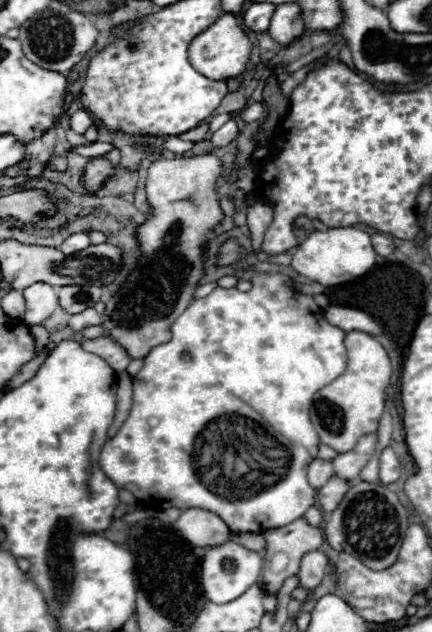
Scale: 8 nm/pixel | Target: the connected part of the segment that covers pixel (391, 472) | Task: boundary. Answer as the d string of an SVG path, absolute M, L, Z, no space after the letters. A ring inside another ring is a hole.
M386 448L380 454L380 482L392 484L400 478L400 460L392 448Z

